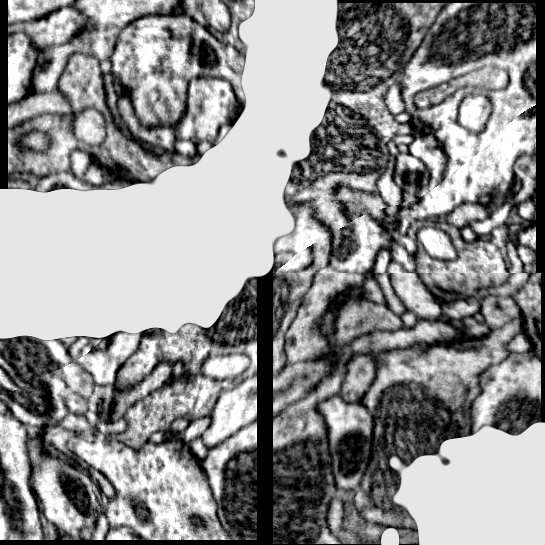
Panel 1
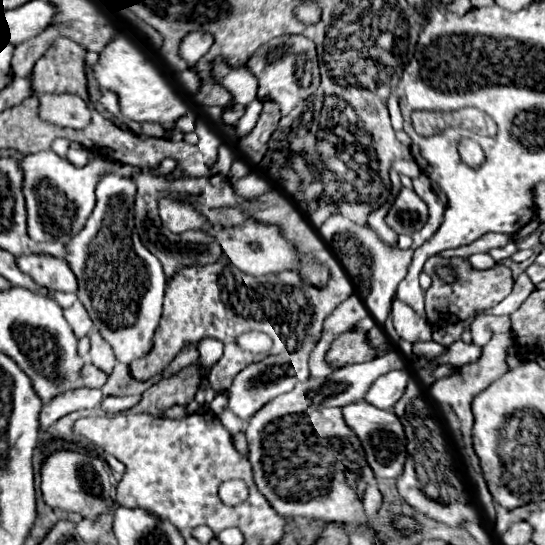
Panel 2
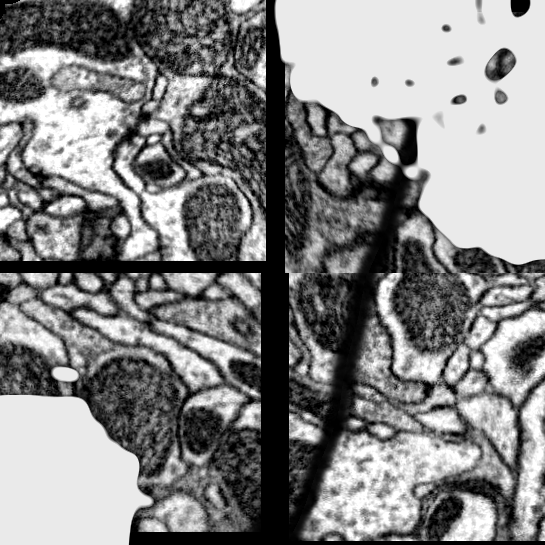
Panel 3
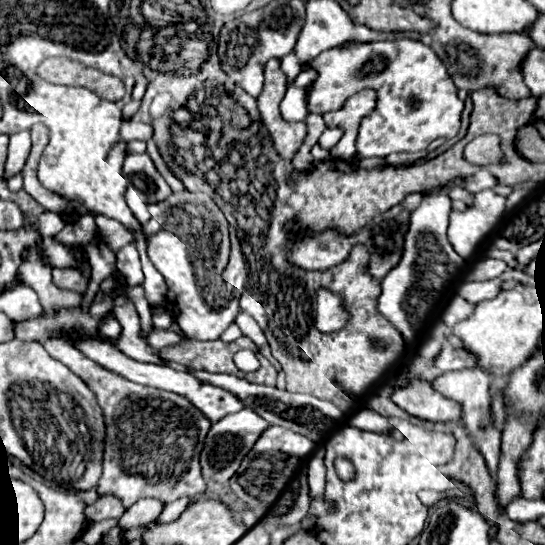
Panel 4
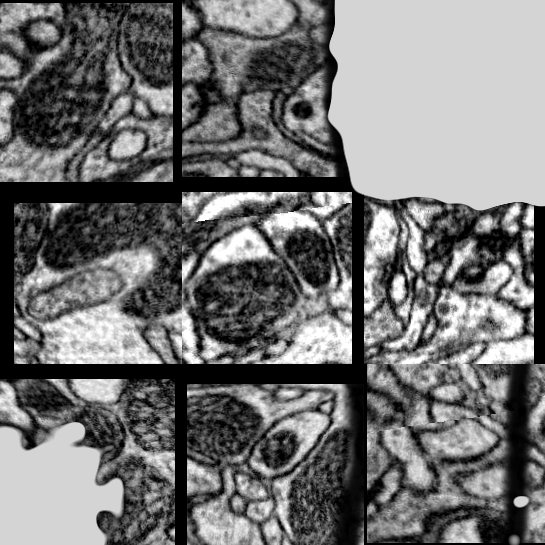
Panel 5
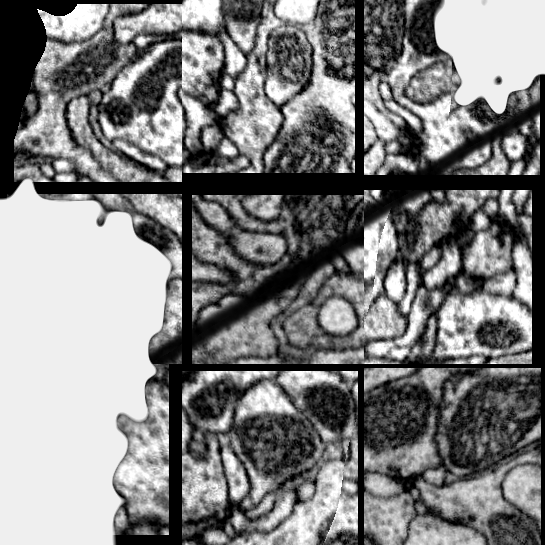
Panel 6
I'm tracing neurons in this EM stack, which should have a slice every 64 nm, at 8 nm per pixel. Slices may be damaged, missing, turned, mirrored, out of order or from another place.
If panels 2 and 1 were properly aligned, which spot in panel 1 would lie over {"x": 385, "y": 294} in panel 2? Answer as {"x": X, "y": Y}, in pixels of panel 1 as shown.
{"x": 374, "y": 253}

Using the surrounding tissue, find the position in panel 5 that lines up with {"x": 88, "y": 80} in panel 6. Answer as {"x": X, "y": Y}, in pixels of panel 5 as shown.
{"x": 267, "y": 80}

